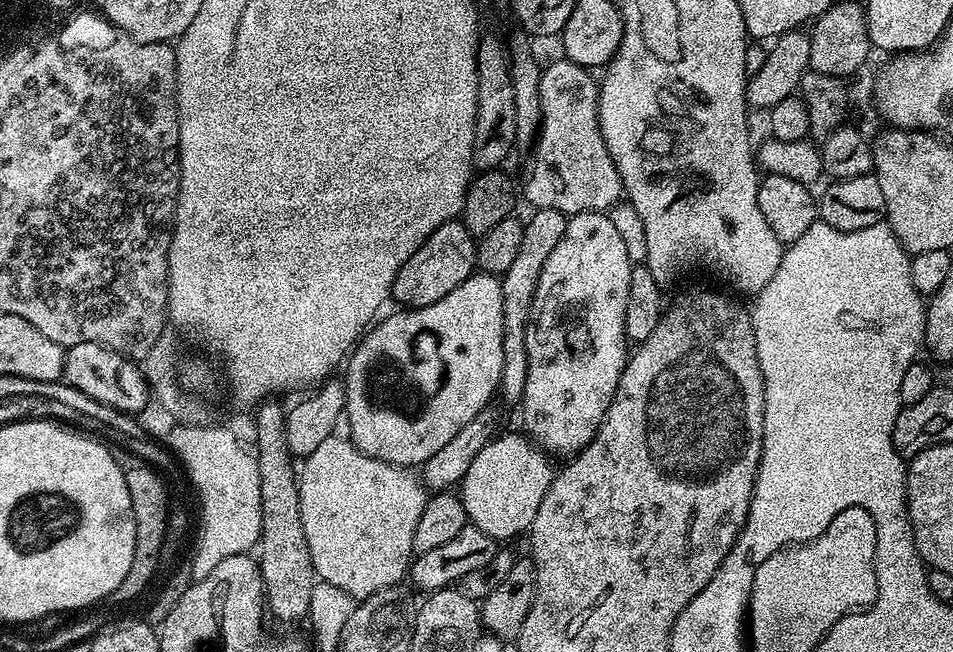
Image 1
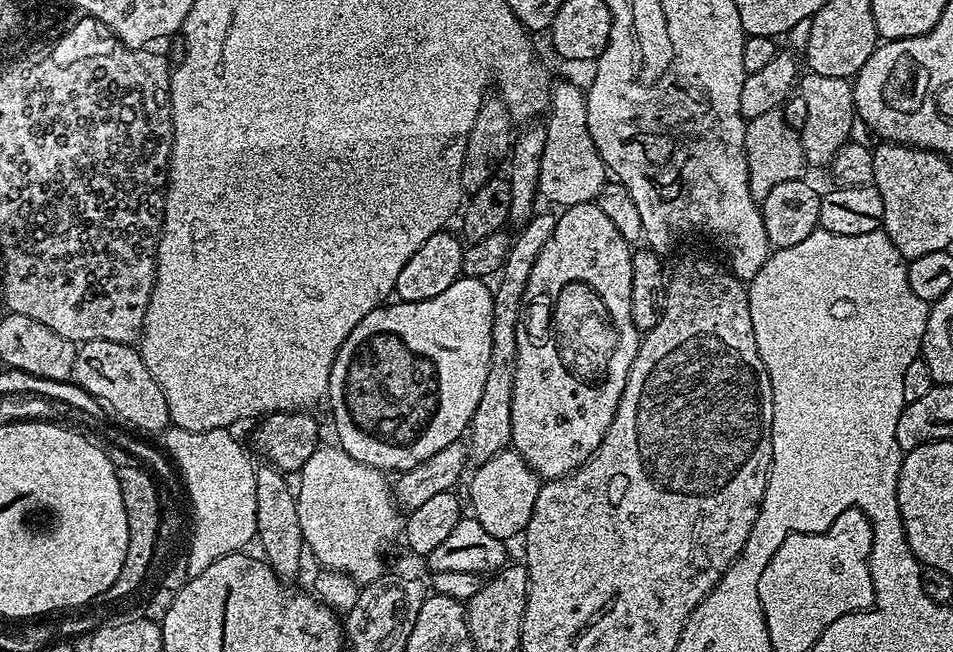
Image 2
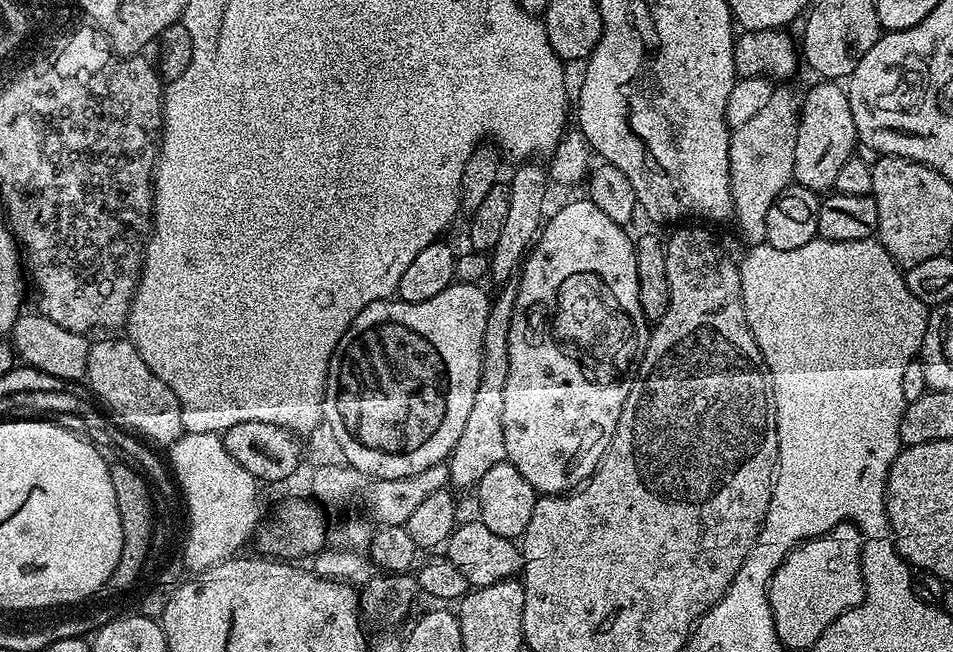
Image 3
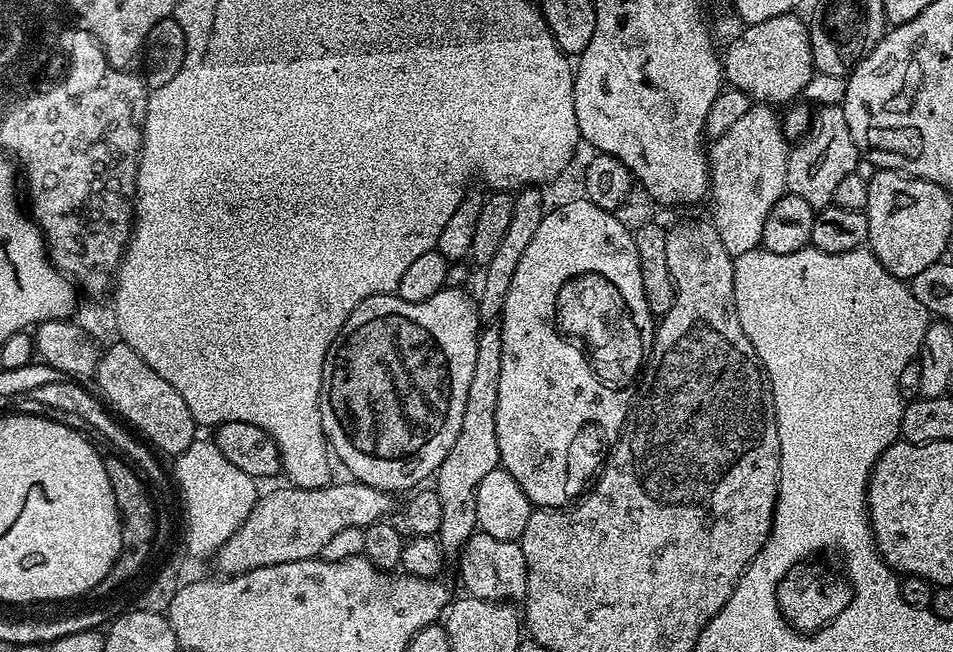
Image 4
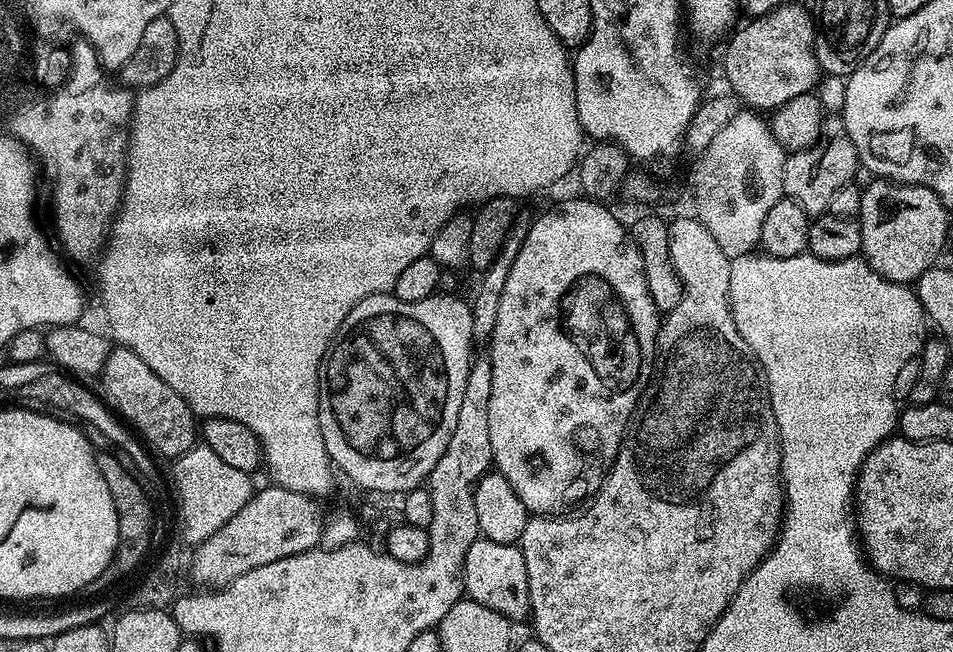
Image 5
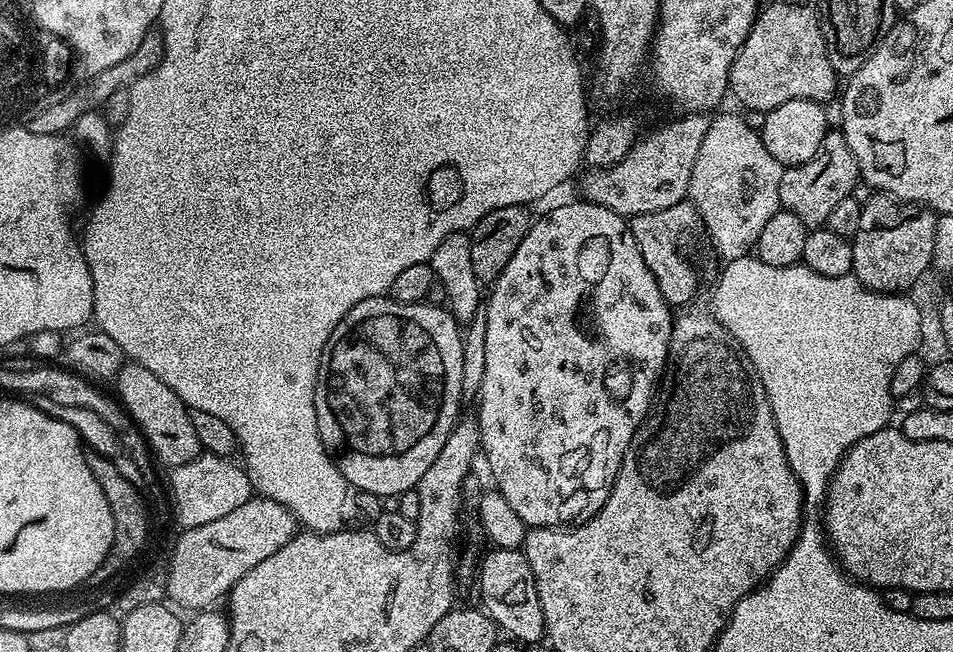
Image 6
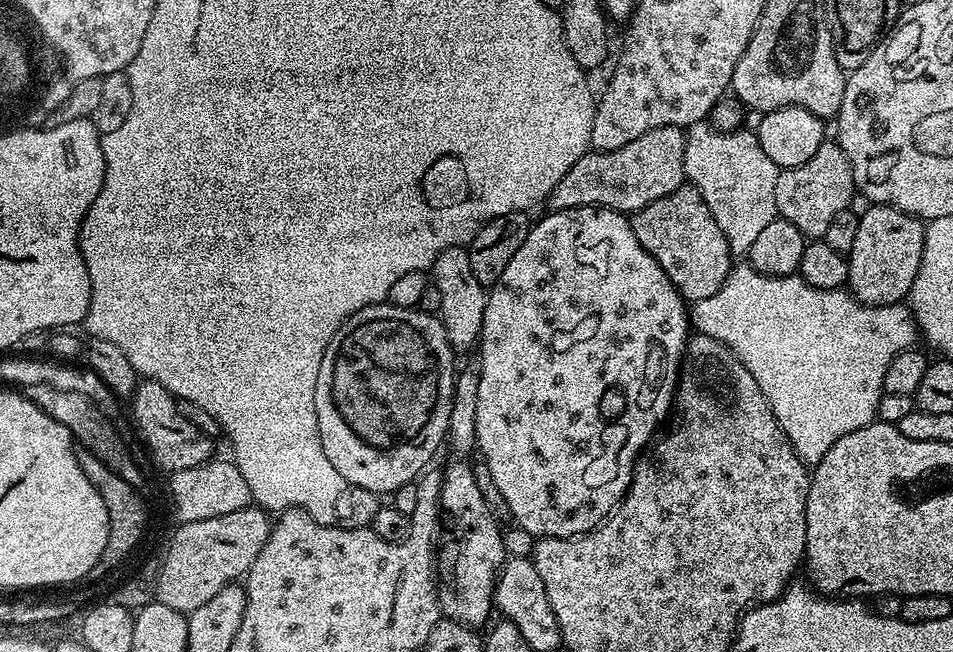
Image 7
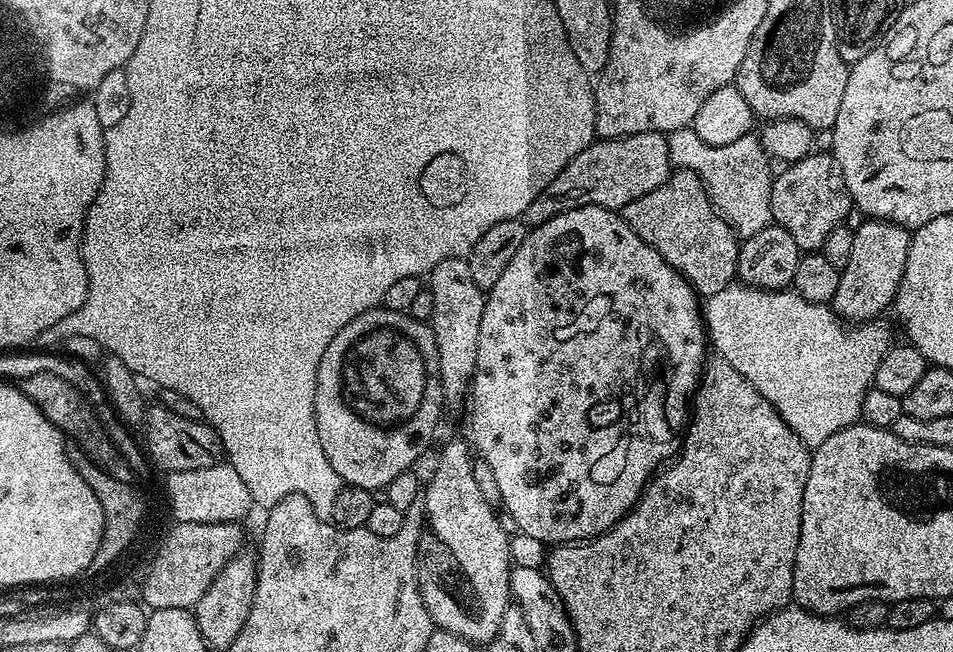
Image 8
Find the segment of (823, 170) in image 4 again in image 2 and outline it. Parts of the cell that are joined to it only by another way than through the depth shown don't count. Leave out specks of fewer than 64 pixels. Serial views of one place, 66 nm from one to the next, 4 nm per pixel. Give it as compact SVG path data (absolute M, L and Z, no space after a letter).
M811 70L805 73L798 80L798 92L804 95L804 125L799 125L798 128L804 159L809 165L828 166L840 147L849 143L852 120L857 119L856 107L852 101L853 81L843 76L818 74Z

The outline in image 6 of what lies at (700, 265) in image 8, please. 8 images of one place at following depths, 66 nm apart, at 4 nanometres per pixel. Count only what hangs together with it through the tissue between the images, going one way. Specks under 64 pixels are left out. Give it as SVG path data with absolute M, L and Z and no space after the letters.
M681 202L674 206L666 206L666 210L638 214L630 220L632 237L642 254L642 262L646 262L650 274L654 274L658 282L658 290L662 290L664 301L676 310L688 306L683 304L690 303L696 296L696 272L692 269L691 262L684 260L684 252L680 249L680 239L692 227L697 227L697 224L696 205L692 202Z

